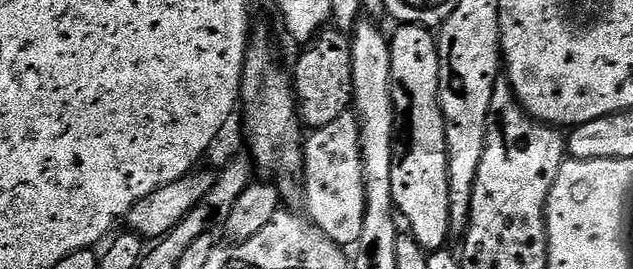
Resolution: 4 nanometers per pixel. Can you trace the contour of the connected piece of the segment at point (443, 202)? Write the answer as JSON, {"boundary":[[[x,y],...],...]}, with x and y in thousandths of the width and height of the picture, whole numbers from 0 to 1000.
{"boundary":[[[638,86],[626,97],[624,134],[616,134],[618,167],[618,357],[624,379],[624,625],[621,628],[621,747],[626,788],[643,810],[649,840],[649,874],[662,918],[670,918],[670,937],[701,929],[708,914],[706,885],[716,874],[712,855],[712,810],[709,807],[709,584],[706,580],[706,513],[703,509],[703,450],[697,420],[697,375],[694,372],[694,290],[697,286],[697,227],[694,223],[694,152],[689,119],[679,100],[664,100],[659,86]]]}

